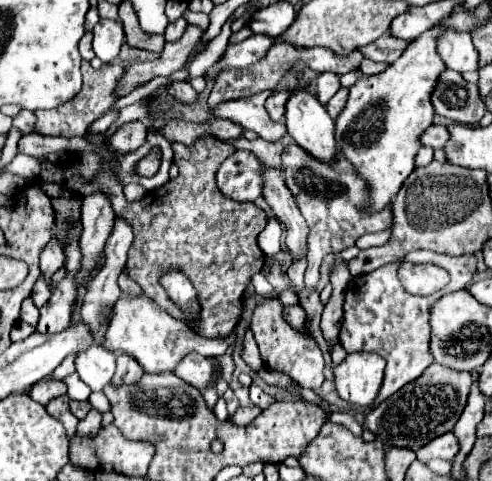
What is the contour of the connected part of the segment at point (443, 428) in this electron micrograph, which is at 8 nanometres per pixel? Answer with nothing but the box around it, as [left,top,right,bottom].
[366,363,472,451]

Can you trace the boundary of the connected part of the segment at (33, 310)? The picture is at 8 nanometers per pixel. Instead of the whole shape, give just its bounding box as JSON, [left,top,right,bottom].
[22,297,38,327]

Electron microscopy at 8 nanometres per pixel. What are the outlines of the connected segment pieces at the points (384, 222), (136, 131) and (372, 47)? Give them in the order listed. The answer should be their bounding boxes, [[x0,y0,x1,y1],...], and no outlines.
[[282,143,392,289],[110,121,148,155],[360,35,406,63]]

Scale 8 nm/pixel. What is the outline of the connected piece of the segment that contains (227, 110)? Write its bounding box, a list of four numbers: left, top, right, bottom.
[210,91,286,141]

